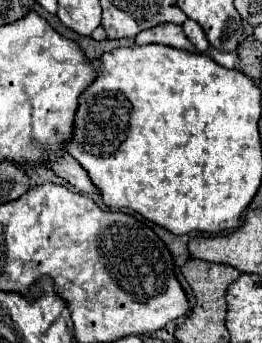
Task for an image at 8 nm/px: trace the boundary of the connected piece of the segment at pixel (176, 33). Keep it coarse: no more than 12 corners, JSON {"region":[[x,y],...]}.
{"region":[[158,24],[140,32],[136,44],[164,44],[198,52],[182,26]]}

